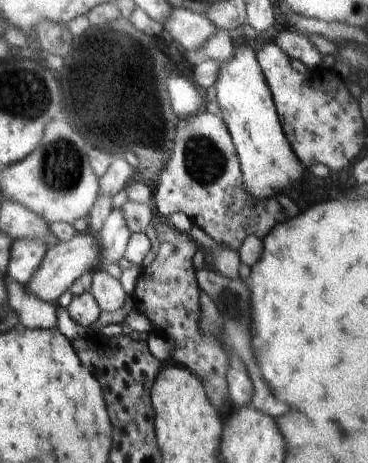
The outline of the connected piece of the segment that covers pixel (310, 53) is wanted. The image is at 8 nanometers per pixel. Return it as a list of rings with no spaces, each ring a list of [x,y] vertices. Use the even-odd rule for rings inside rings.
[[[285,30],[278,33],[274,43],[280,47],[287,58],[292,57],[300,61],[307,69],[314,69],[314,67],[322,65],[324,55],[320,53],[309,38],[307,34],[301,35],[292,30]]]

